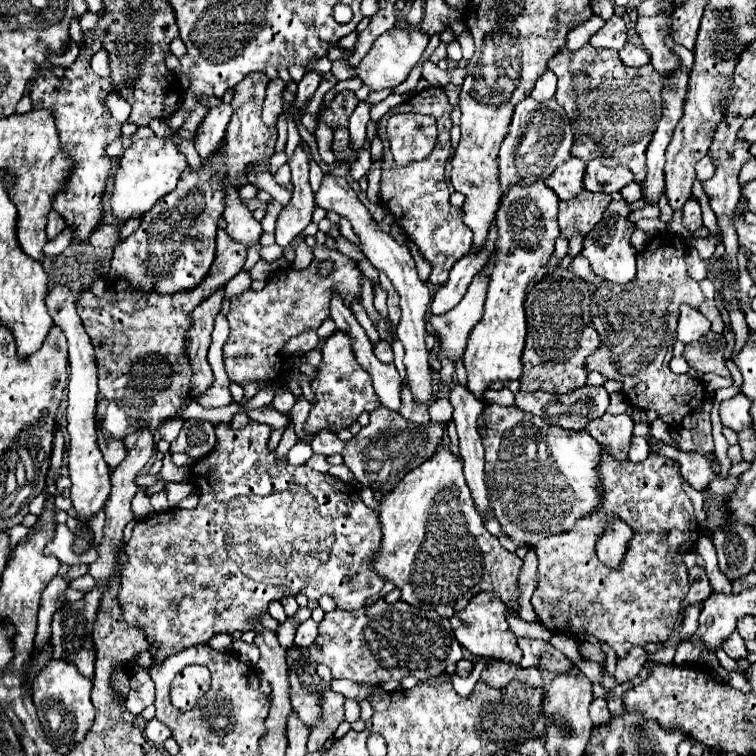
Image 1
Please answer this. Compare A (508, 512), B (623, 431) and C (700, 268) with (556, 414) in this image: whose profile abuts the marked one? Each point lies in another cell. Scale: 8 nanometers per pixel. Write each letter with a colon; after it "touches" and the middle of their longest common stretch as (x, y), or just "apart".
A: touches (547, 422)
B: touches (594, 418)
C: apart

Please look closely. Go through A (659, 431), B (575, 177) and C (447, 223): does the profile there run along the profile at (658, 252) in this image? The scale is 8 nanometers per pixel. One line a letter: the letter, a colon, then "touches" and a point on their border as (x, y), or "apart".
A: touches (664, 422)
B: apart
C: apart

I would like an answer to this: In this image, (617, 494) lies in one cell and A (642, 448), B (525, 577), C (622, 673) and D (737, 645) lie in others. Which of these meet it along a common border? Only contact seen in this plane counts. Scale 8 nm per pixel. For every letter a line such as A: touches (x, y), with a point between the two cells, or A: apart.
A: touches (640, 462)
B: touches (536, 581)
C: touches (629, 649)
D: apart

